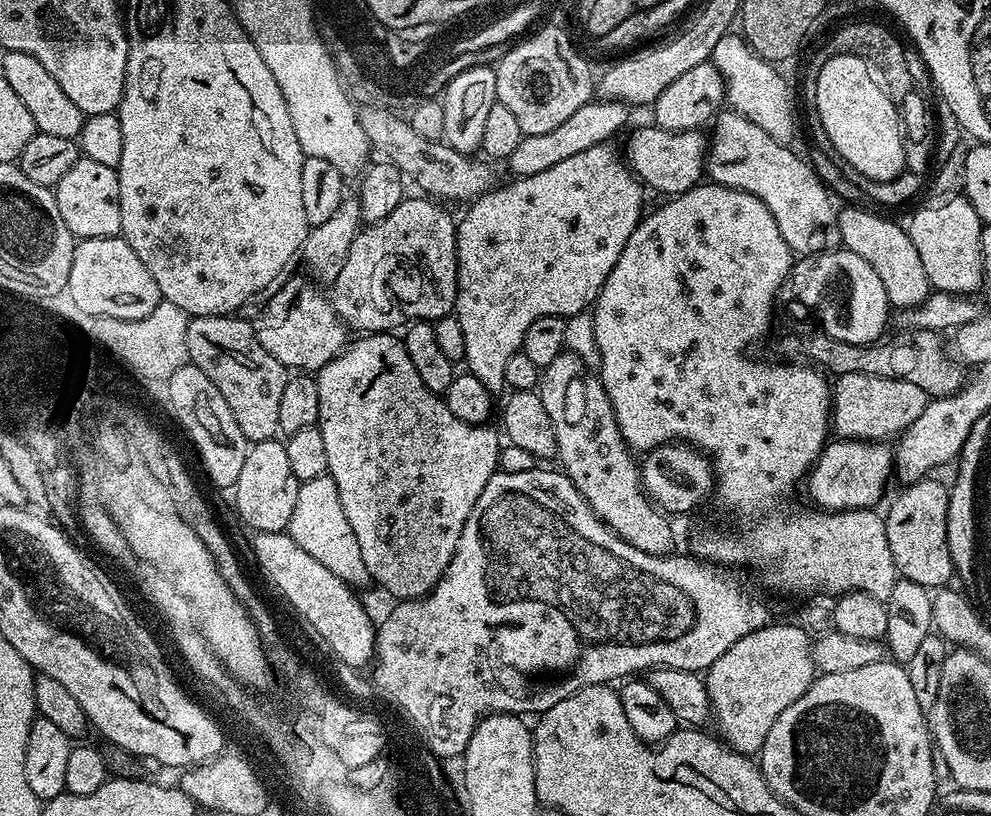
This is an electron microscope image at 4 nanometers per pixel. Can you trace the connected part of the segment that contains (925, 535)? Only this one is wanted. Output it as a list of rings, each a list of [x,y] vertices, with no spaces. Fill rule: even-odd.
[[[925,478],[917,484],[907,485],[904,493],[886,511],[884,525],[897,573],[905,580],[918,582],[918,586],[939,590],[954,576],[946,532],[949,485],[932,479],[936,478]]]

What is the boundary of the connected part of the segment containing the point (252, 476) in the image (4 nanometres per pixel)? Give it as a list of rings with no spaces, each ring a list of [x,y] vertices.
[[[273,438],[252,444],[246,454],[246,462],[242,462],[242,474],[238,474],[238,482],[234,486],[236,512],[253,528],[253,533],[283,532],[290,522],[290,514],[294,514],[294,502],[298,502],[301,483],[301,480],[294,478],[294,470],[290,470],[290,461],[286,458],[286,450],[279,439]]]

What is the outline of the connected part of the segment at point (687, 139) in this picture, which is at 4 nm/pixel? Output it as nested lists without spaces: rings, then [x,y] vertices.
[[[649,126],[636,128],[628,136],[628,145],[622,148],[626,163],[645,189],[661,192],[661,197],[680,196],[701,183],[706,172],[706,136],[703,131],[675,132]]]

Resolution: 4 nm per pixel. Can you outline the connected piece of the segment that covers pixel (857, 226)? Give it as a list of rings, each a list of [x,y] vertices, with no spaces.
[[[844,208],[838,212],[840,227],[840,243],[847,251],[858,254],[858,258],[866,258],[870,262],[874,274],[882,281],[886,289],[886,298],[893,309],[907,310],[916,308],[930,291],[926,278],[926,269],[922,267],[922,258],[908,237],[907,227],[903,223],[895,224],[876,212],[867,212],[864,208]]]

